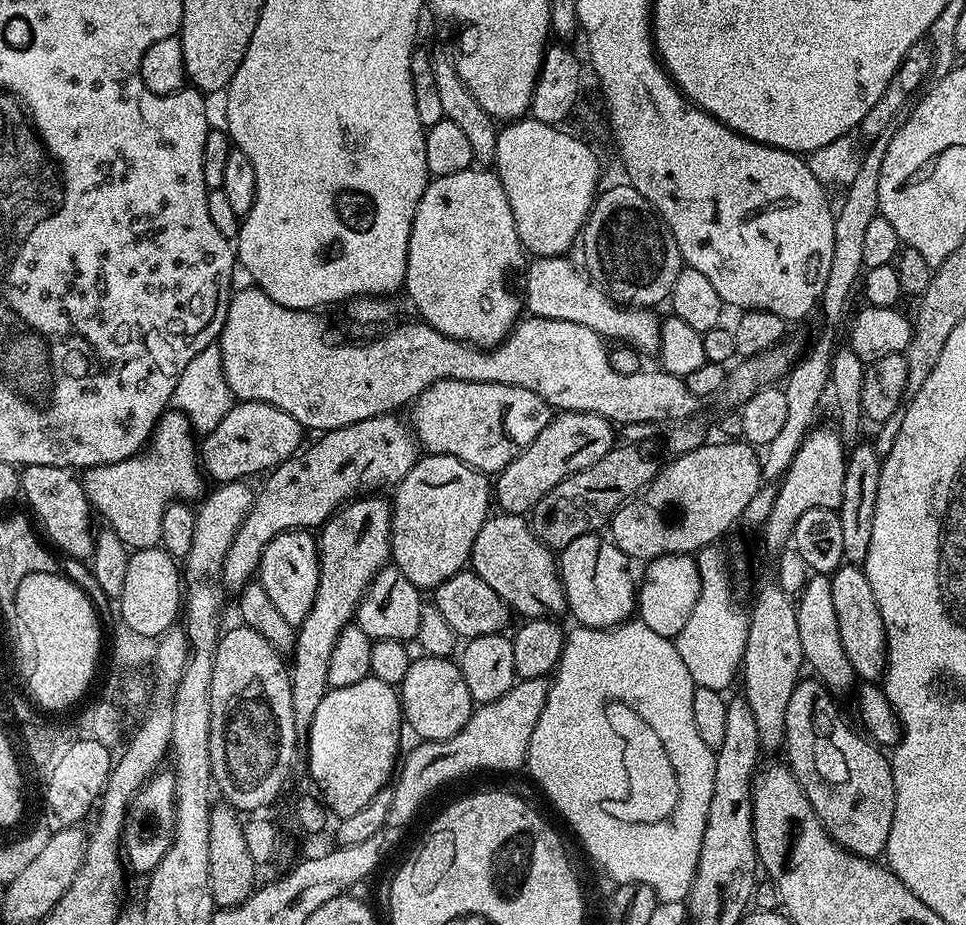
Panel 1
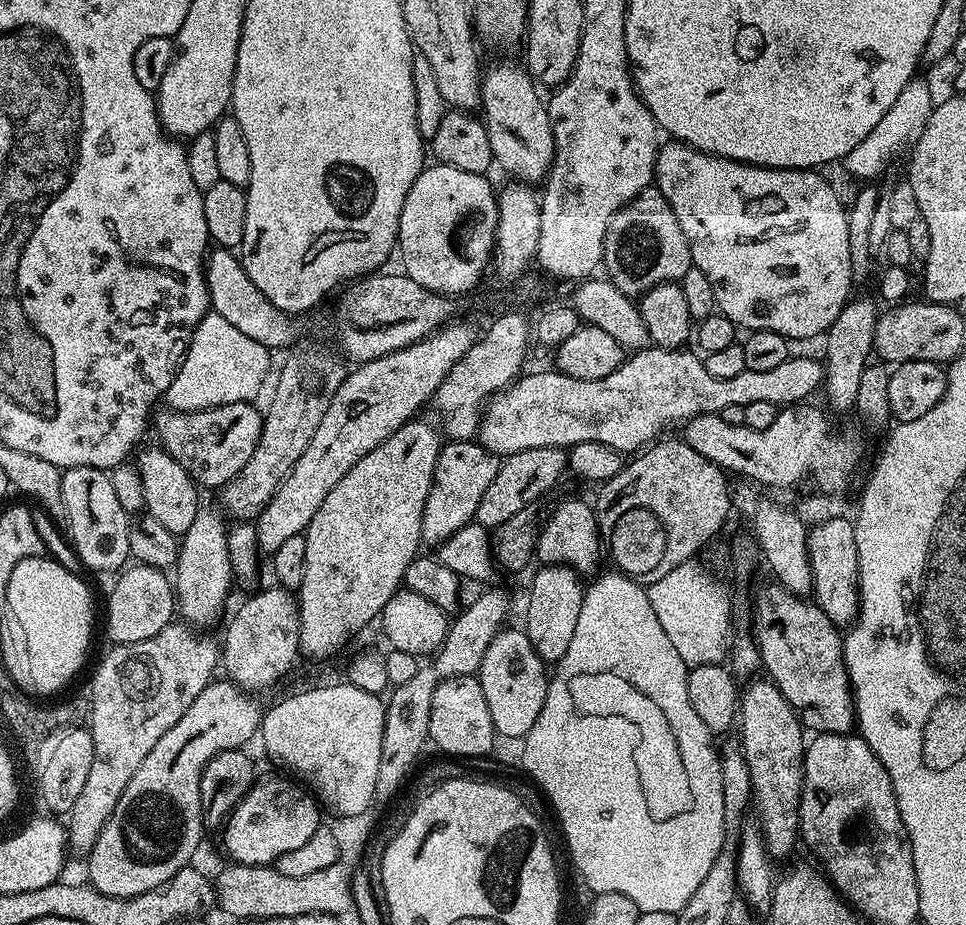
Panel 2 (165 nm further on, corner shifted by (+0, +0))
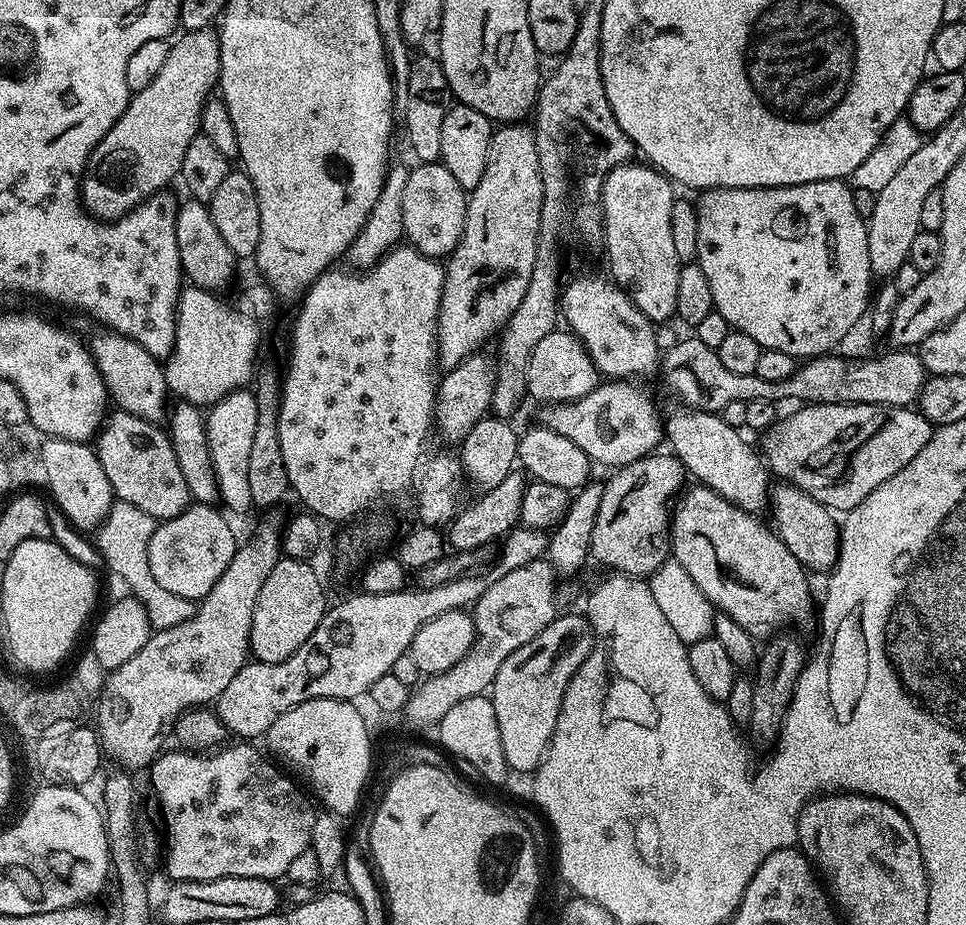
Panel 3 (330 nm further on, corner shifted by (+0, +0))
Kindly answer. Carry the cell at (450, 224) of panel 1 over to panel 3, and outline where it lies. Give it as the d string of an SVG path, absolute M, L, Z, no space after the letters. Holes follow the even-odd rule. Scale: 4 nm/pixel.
M417 163L406 178L406 190L402 194L402 222L407 243L422 254L433 258L444 258L458 246L462 226L466 218L468 196L466 189L458 186L458 181L446 166Z

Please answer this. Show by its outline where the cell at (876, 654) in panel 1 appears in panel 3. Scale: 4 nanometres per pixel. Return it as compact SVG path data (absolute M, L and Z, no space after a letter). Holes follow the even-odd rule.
M776 482L770 488L770 513L771 523L780 541L798 558L798 562L809 573L827 573L836 564L840 553L840 530L841 525L832 509L826 507L822 502L810 498L798 486ZM836 519L836 520L835 520ZM776 523L776 524L775 524Z

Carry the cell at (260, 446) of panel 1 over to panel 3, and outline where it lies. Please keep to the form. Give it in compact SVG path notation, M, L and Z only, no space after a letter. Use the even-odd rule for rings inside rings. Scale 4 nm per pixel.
M99 330L90 340L92 360L102 374L102 382L108 391L108 399L119 411L129 412L146 422L159 425L170 408L170 393L164 377L164 364L150 355L145 348L111 330Z

